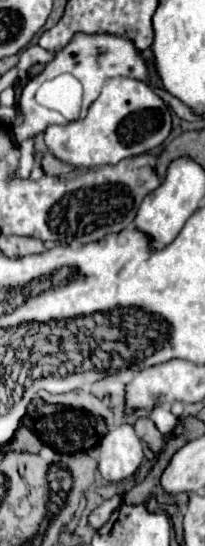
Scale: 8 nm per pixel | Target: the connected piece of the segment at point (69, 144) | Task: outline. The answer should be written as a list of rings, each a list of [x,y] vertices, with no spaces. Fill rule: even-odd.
[[[118,76],[118,78],[108,78],[104,82],[98,100],[90,106],[84,120],[70,122],[66,126],[46,128],[44,142],[58,160],[70,166],[76,166],[76,168],[94,168],[94,166],[104,166],[104,164],[118,164],[124,158],[150,152],[152,148],[160,146],[168,138],[170,130],[172,130],[172,120],[170,120],[170,110],[166,102],[146,82]]]

